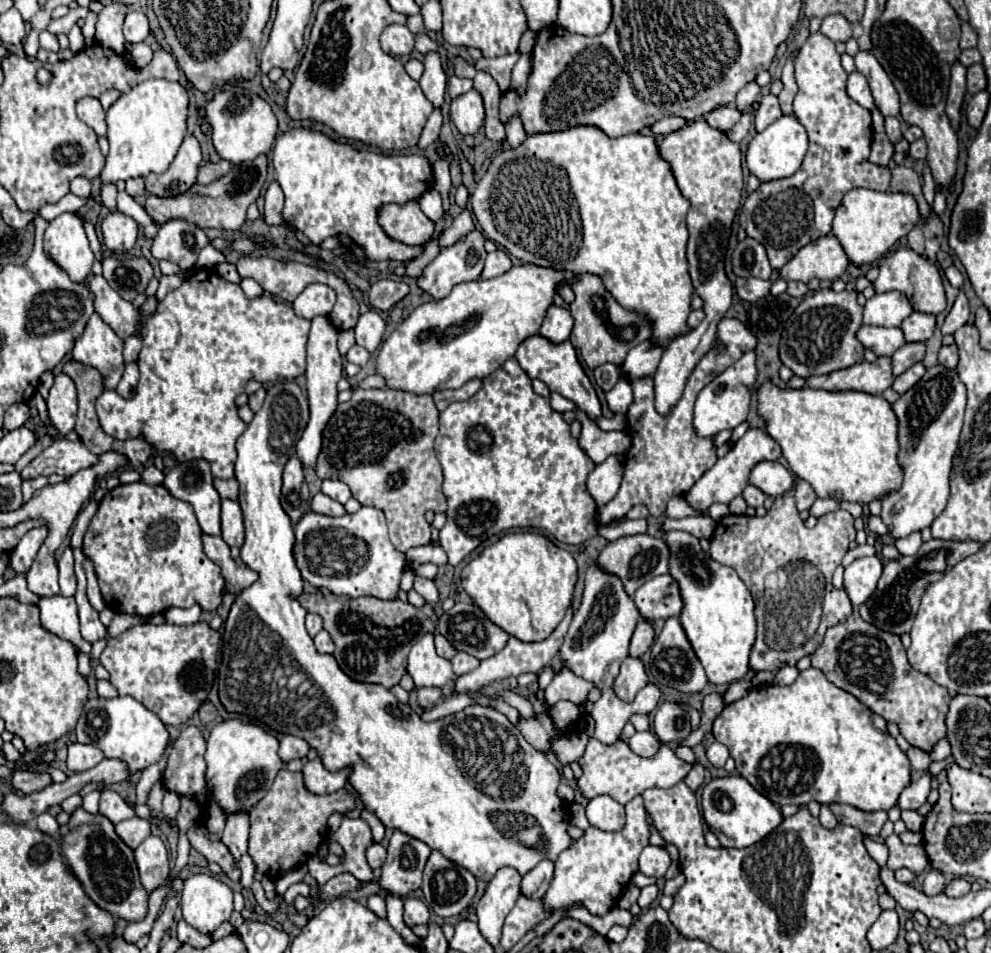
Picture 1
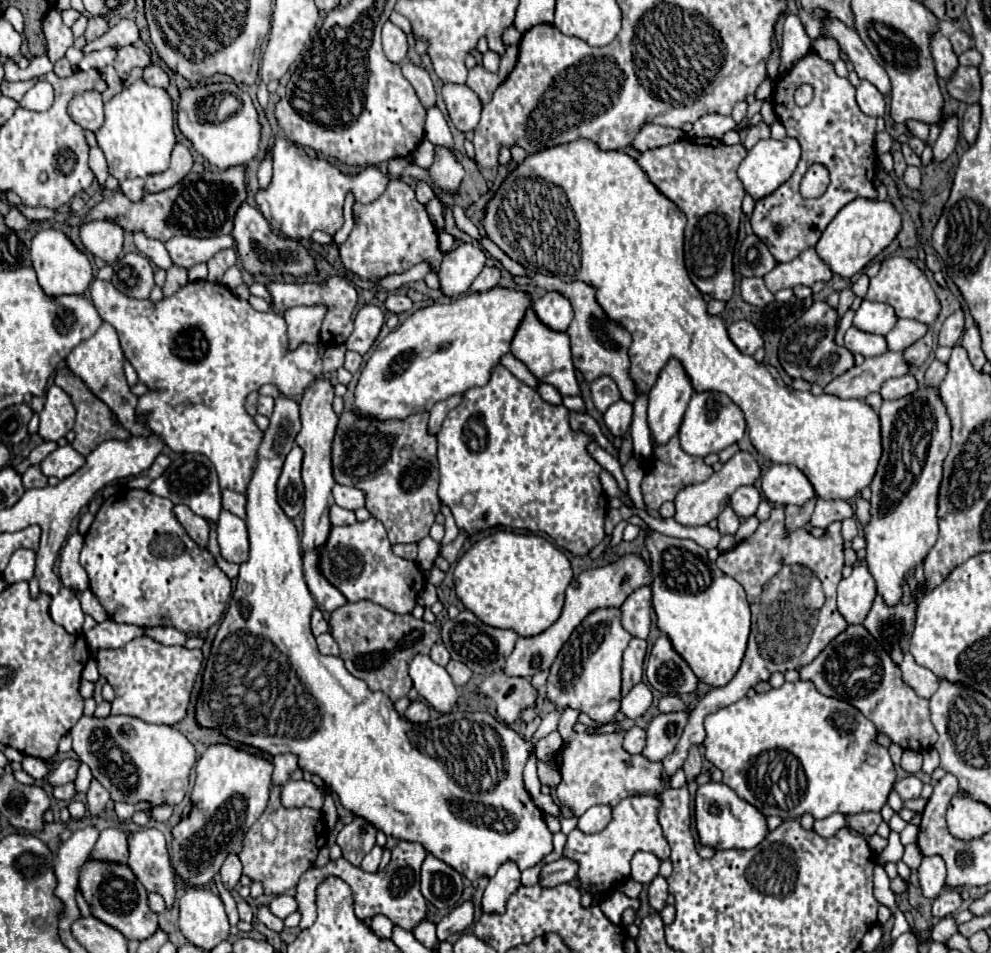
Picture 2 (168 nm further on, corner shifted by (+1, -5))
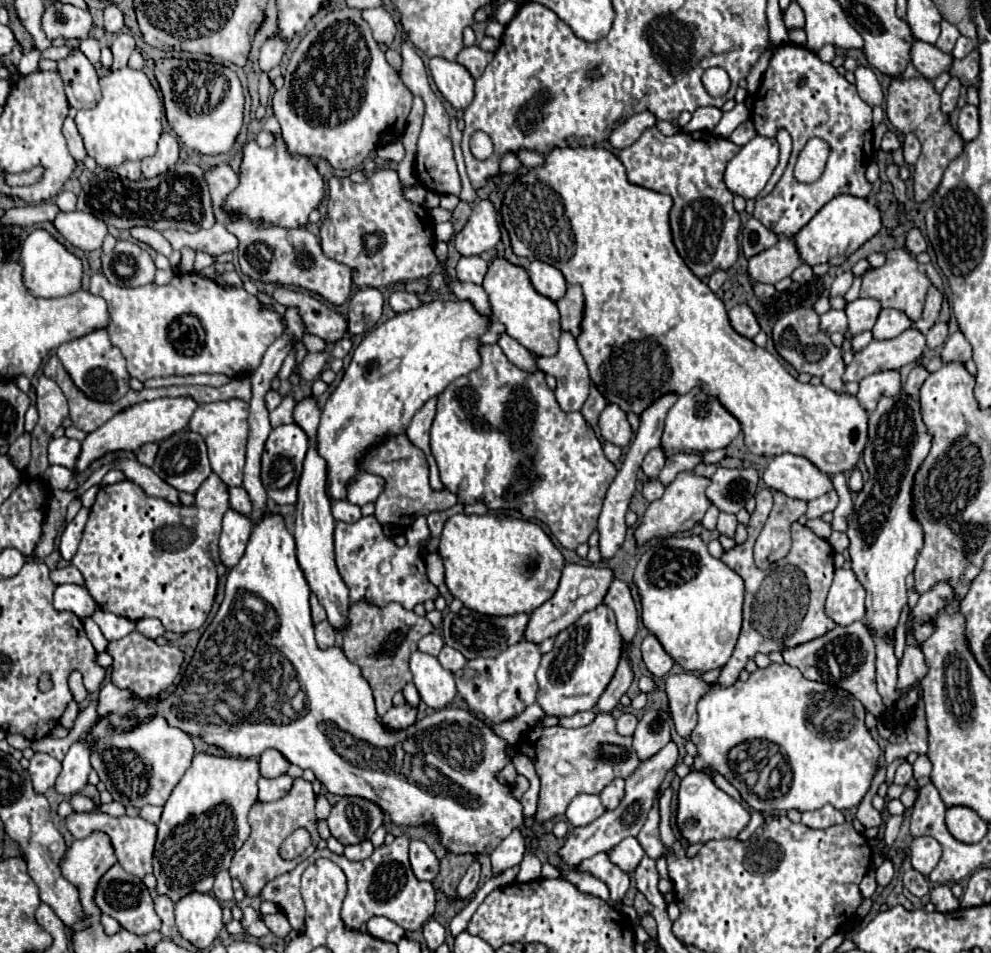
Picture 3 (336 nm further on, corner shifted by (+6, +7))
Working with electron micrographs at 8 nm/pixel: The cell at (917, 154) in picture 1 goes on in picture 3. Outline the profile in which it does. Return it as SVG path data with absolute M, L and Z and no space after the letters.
M889 130L885 136L883 136L883 142L881 142L881 150L889 152L889 150L899 150L901 148L901 138L895 130Z

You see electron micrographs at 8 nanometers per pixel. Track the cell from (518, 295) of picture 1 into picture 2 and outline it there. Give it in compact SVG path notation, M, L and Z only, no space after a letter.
M492 288L482 294L464 296L450 304L432 304L416 310L406 318L406 322L392 330L368 358L354 390L354 412L376 420L404 420L412 414L428 412L436 402L462 394L468 388L484 386L490 380L494 364L510 352L510 340L514 338L528 306L530 298L526 294L506 288Z

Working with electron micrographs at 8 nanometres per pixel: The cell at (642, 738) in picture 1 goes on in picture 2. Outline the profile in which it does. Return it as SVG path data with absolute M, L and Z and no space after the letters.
M632 726L628 732L624 732L624 750L630 754L642 754L642 748L646 746L646 732L638 726Z

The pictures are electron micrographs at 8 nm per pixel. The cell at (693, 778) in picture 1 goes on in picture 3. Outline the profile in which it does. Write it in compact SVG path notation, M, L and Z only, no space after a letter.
M679 674L679 676L667 676L667 696L669 696L669 708L673 716L673 724L679 736L689 738L697 724L697 712L695 706L703 698L703 694L709 690L709 684L705 684L695 674Z

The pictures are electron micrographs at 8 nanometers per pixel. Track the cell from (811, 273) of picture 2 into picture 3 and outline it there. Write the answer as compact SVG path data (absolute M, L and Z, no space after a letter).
M779 238L775 246L749 260L749 278L751 282L775 284L791 276L791 272L801 264L803 260L795 242L791 238Z

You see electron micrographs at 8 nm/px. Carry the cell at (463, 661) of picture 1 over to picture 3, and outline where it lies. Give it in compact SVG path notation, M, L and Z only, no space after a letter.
M443 646L443 650L441 650L441 654L437 656L439 658L439 662L441 662L441 666L443 668L447 668L447 670L451 670L451 672L457 672L459 668L463 668L465 666L465 656L461 654L461 652L457 652L455 648L451 648L451 646Z

